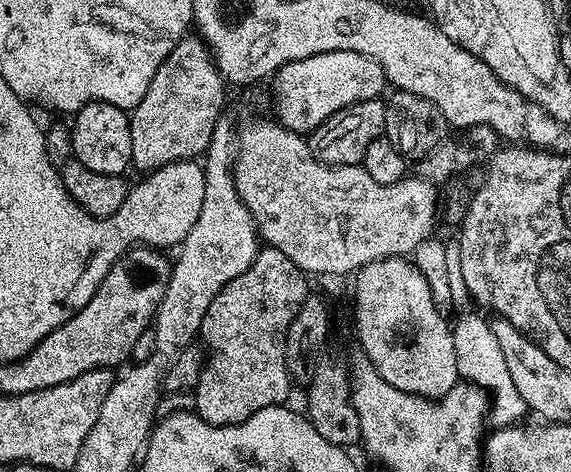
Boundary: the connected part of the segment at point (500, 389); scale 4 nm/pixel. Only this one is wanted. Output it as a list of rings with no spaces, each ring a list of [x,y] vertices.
[[[462,314],[458,319],[453,319],[452,329],[459,375],[492,396],[489,421],[498,428],[521,423],[528,411],[524,400],[520,400],[520,392],[516,392],[516,384],[512,384],[512,375],[504,365],[504,356],[496,345],[496,336],[492,336],[489,321],[478,314]]]

